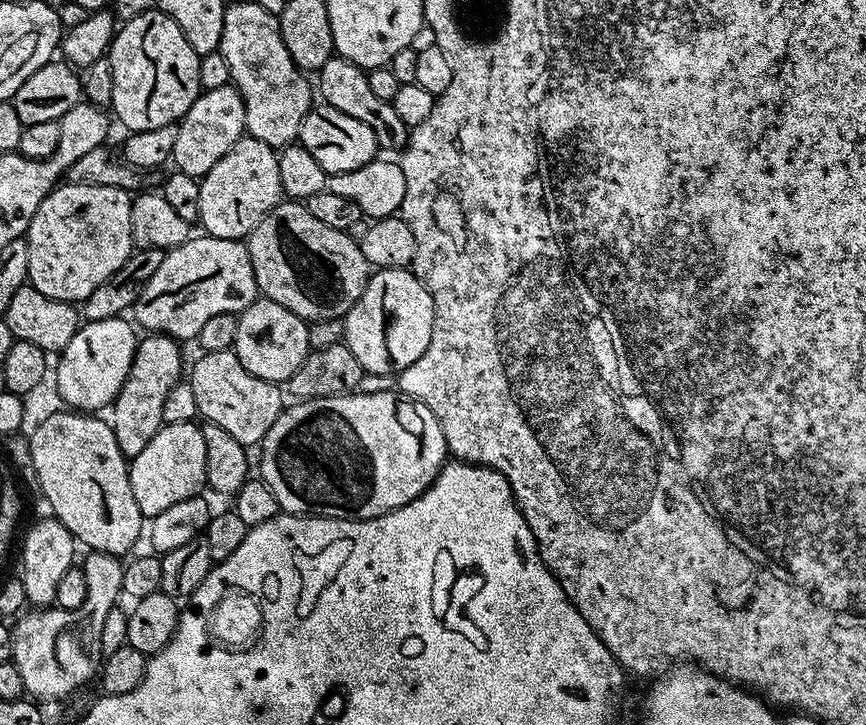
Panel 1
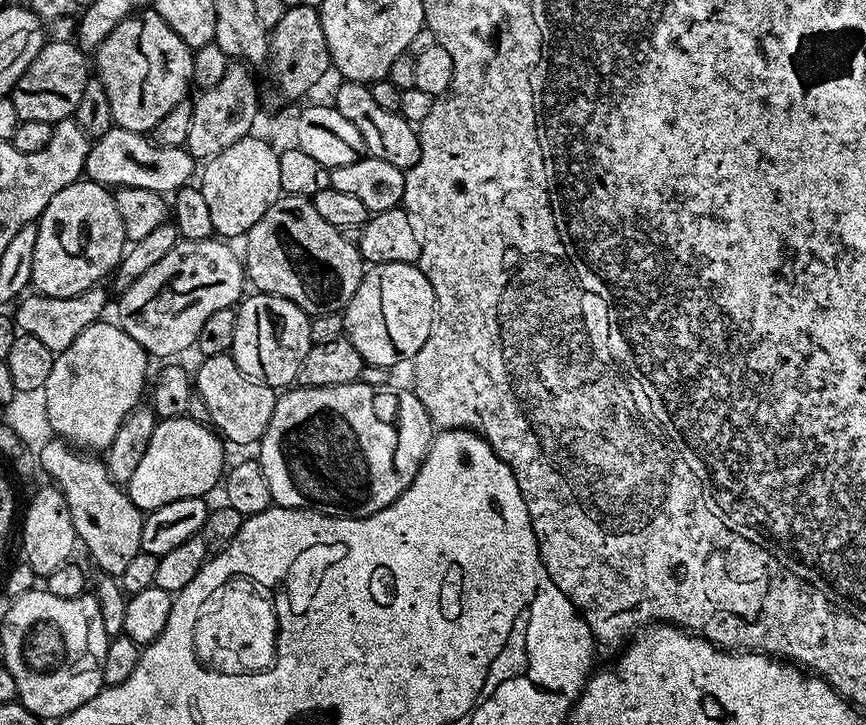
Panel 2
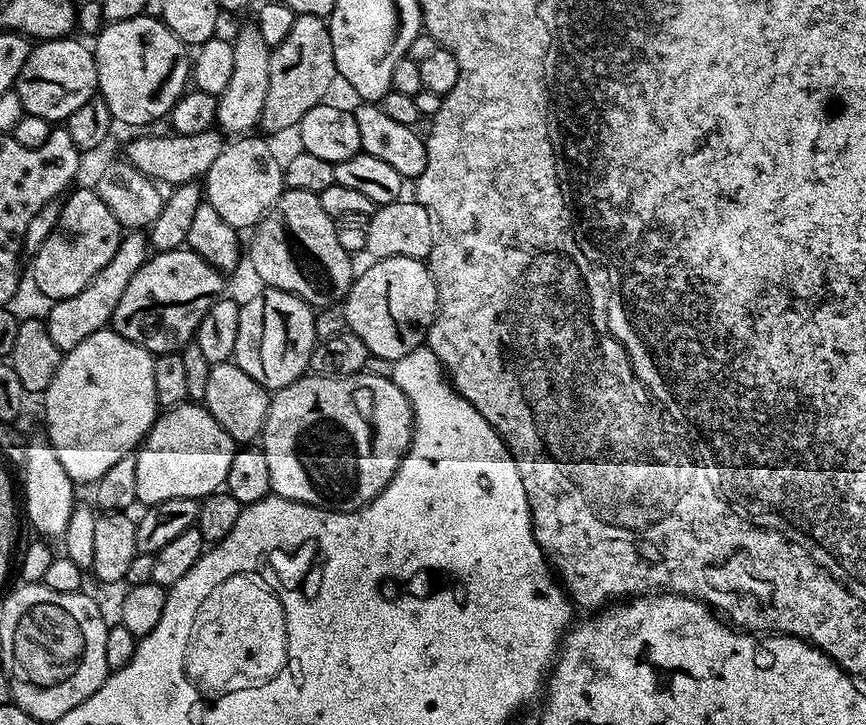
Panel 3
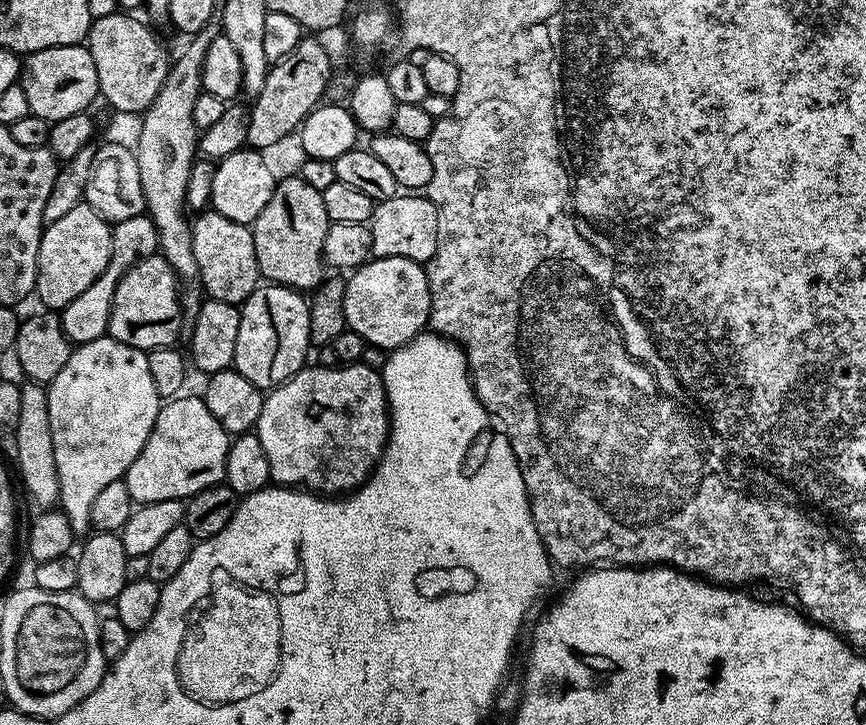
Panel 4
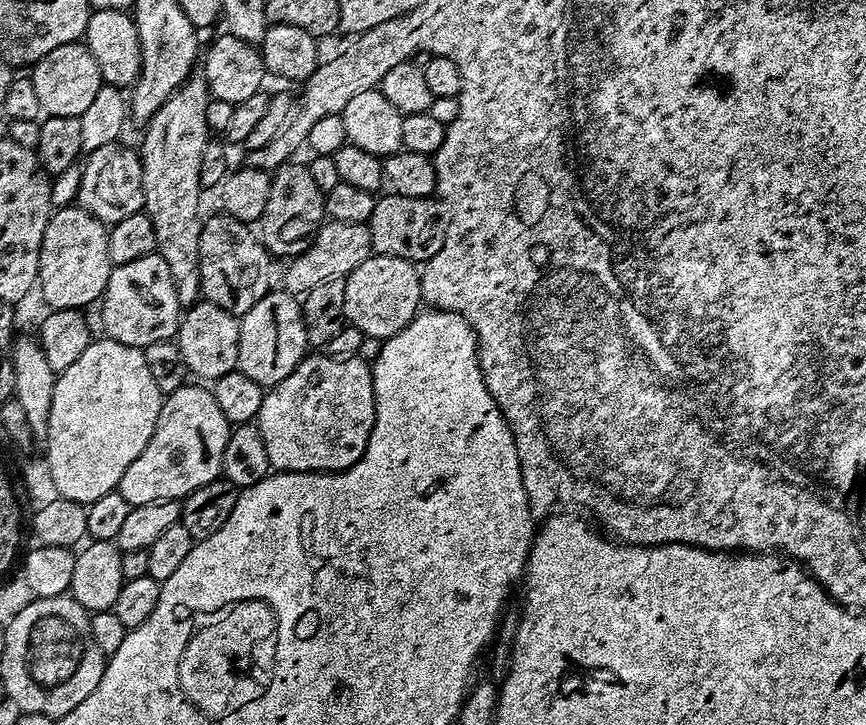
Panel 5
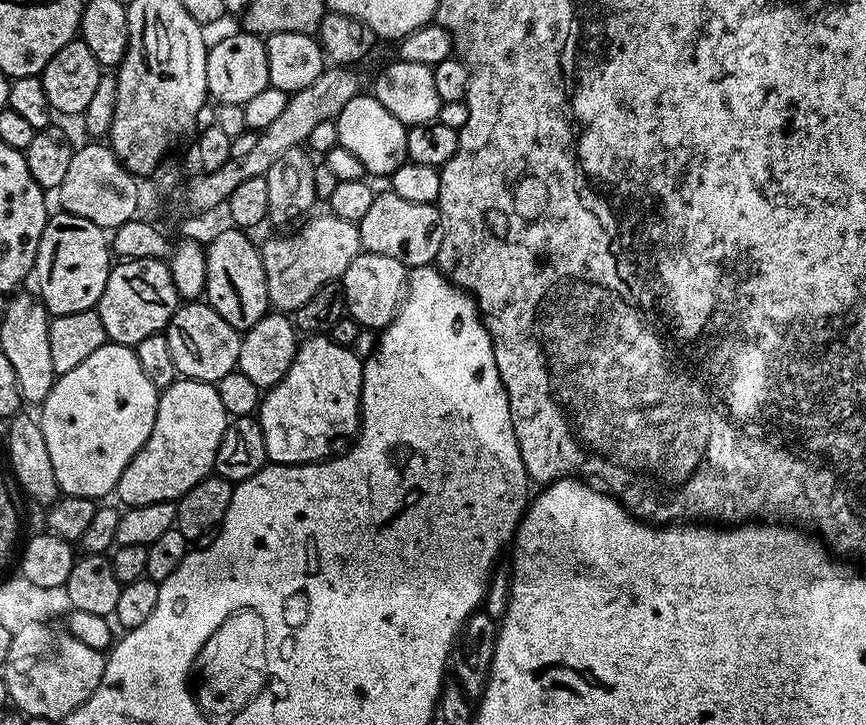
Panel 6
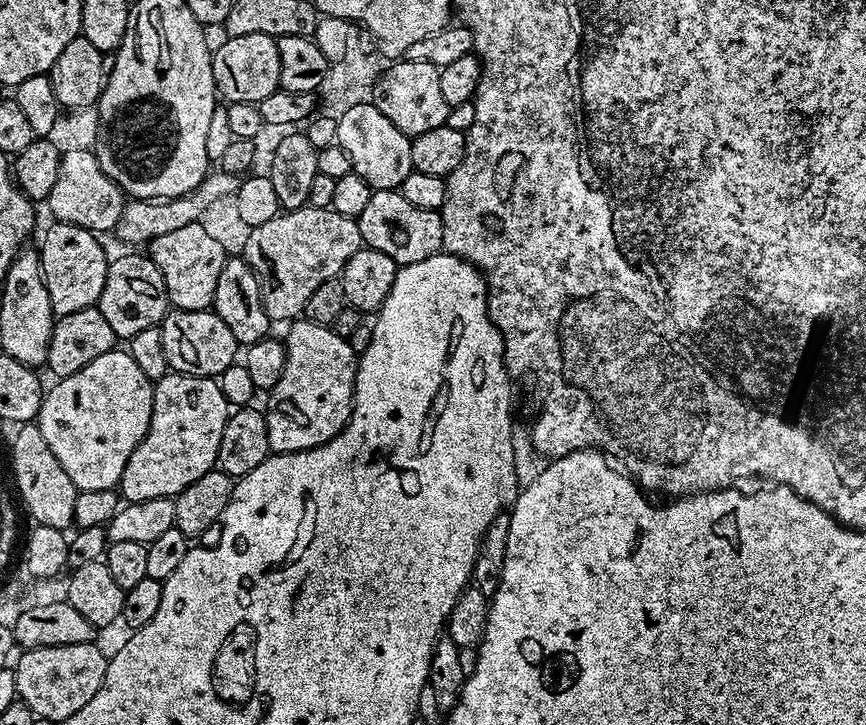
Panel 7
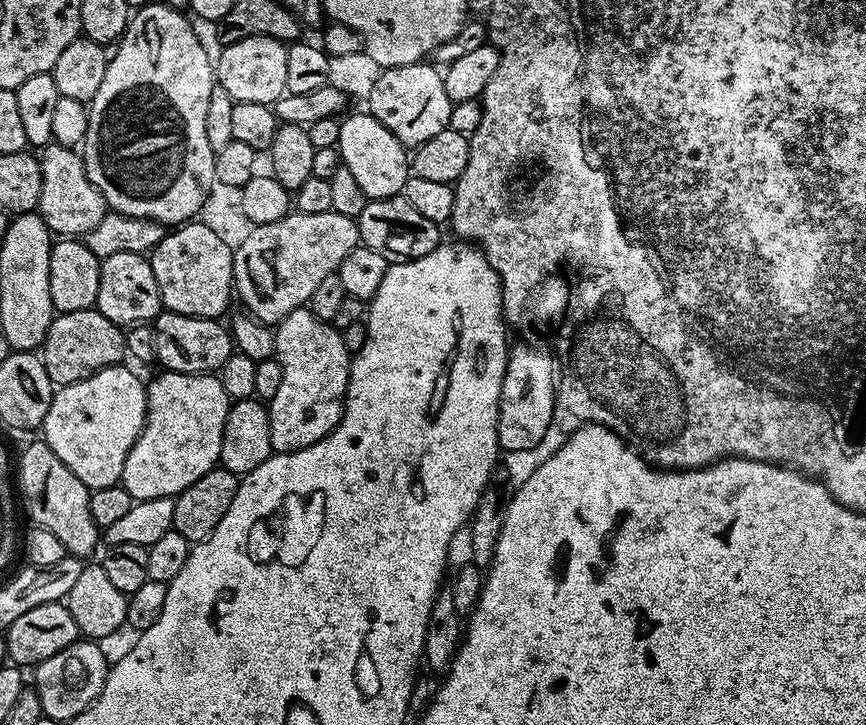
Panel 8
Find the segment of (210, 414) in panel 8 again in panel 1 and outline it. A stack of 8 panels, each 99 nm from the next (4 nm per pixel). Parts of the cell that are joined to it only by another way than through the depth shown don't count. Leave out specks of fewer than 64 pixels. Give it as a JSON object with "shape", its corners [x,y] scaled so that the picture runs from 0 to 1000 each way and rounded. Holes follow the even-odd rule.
{"shape":[[[189,585],[173,604],[173,615],[164,626],[151,630],[148,658],[162,710],[174,714],[196,703],[201,692],[230,684],[238,673],[238,612],[231,597],[231,585]]]}

